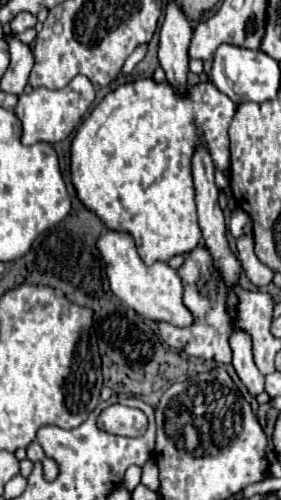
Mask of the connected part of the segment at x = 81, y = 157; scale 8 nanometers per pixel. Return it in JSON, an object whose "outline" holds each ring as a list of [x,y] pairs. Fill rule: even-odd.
{"outline":[[[150,78],[118,86],[92,110],[72,140],[70,172],[78,198],[86,208],[94,210],[110,230],[130,232],[136,240],[138,254],[146,264],[168,262],[176,254],[194,250],[202,240],[202,232],[196,220],[190,158],[198,138],[204,138],[214,164],[220,170],[230,166],[228,126],[234,112],[236,104],[212,82],[190,86],[188,96],[184,98],[176,94],[168,82],[156,84]]]}

